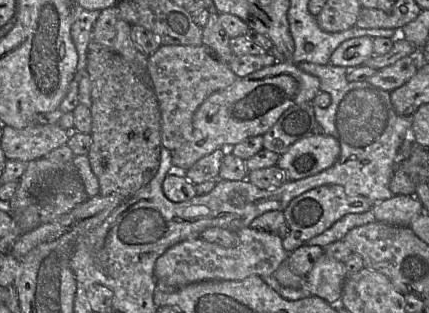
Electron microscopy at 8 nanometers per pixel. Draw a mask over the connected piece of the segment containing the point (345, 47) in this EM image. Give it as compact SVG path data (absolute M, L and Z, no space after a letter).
M362 36L344 41L331 55L329 63L340 67L362 65L374 54L373 38Z

